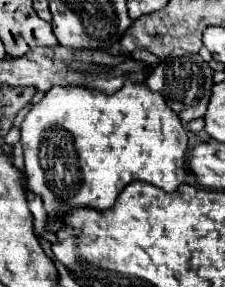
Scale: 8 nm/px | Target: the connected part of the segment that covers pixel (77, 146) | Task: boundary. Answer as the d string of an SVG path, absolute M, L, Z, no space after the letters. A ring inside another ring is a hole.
M125 83L123 89L104 93L84 85L55 86L46 92L37 105L31 107L21 125L21 145L25 159L25 173L29 189L43 199L47 211L47 233L61 229L61 219L79 207L91 207L95 211L109 209L117 195L133 181L151 183L167 193L173 193L185 183L185 153L187 133L163 97L149 91L145 83Z

